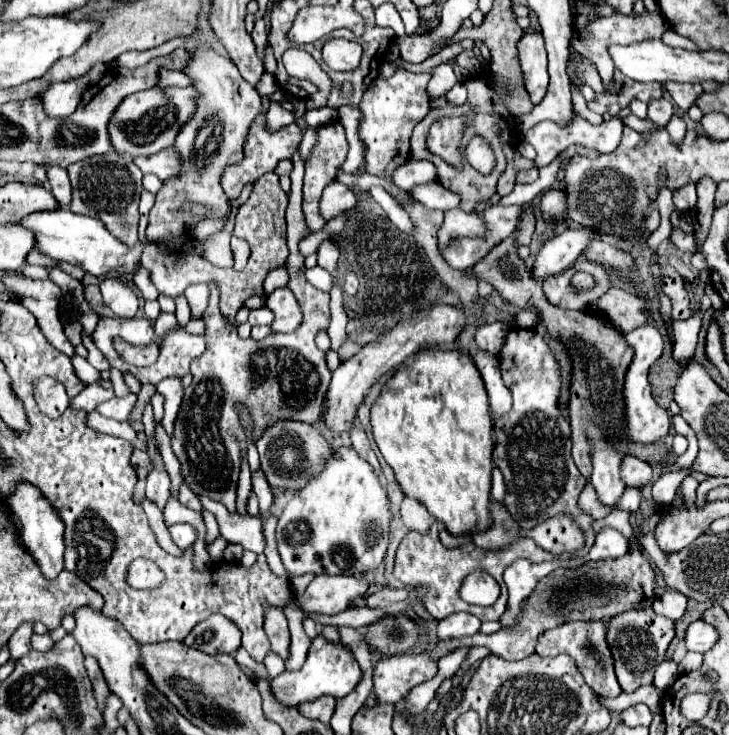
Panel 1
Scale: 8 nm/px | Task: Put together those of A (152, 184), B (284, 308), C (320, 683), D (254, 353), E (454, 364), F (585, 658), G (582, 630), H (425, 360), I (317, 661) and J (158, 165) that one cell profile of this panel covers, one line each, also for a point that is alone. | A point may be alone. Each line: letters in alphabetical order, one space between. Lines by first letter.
A
B
C I
D
E H
F G
J

